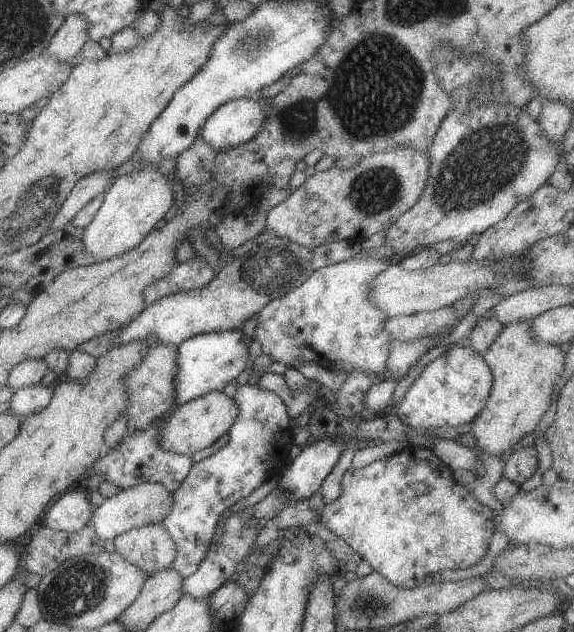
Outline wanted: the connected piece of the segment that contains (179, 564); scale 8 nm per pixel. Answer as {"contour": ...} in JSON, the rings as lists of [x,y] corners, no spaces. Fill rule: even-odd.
{"contour":[[[252,380],[238,387],[233,399],[238,405],[239,417],[227,432],[229,441],[212,456],[191,466],[188,476],[173,492],[173,507],[162,522],[177,544],[177,557],[170,567],[184,577],[193,575],[202,564],[222,513],[270,480],[279,457],[288,456],[286,444],[292,446],[291,416],[286,403],[275,392],[265,391]],[[272,440],[284,440],[284,446],[280,448],[280,444],[276,446]],[[270,448],[274,448],[272,452],[277,452],[278,458]]]}

